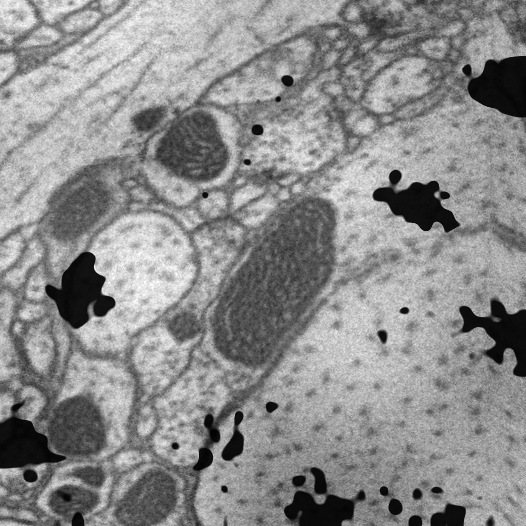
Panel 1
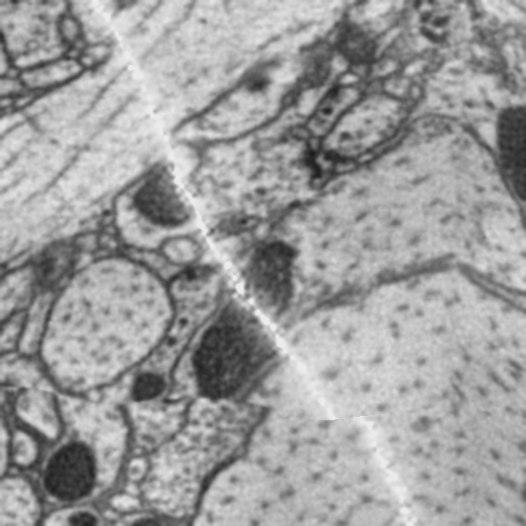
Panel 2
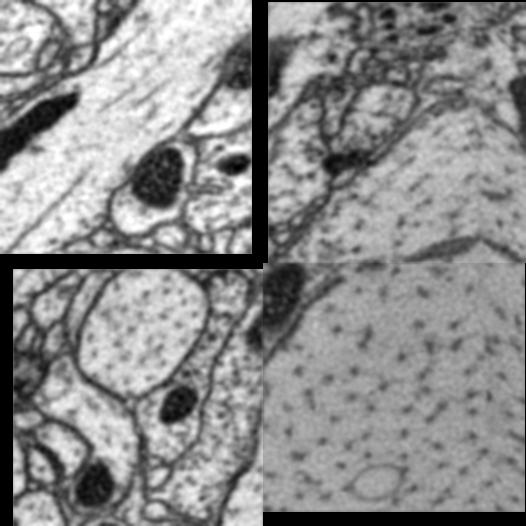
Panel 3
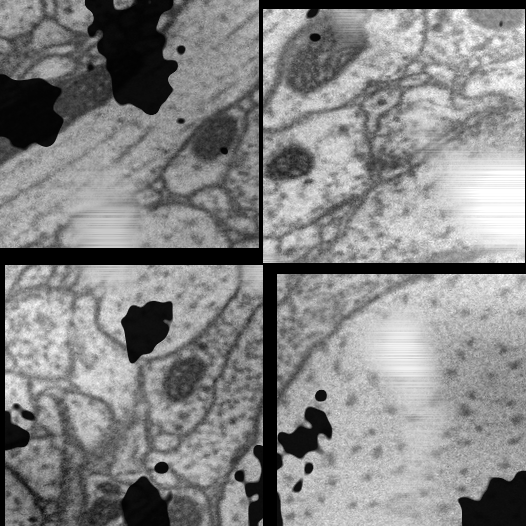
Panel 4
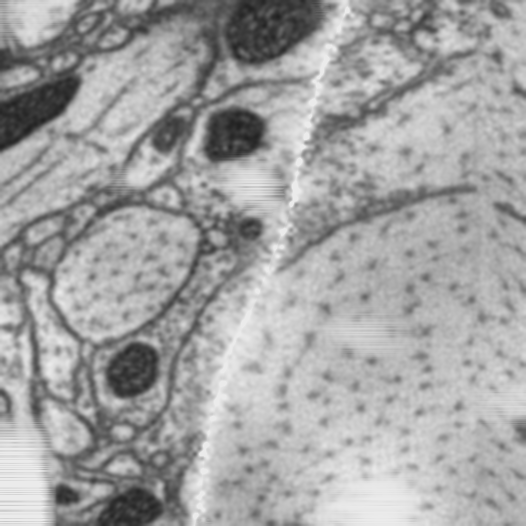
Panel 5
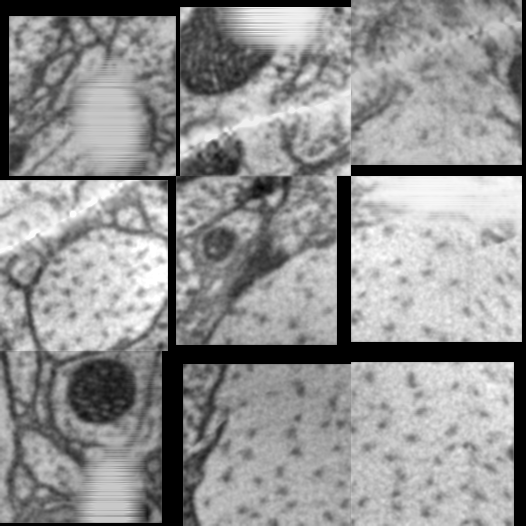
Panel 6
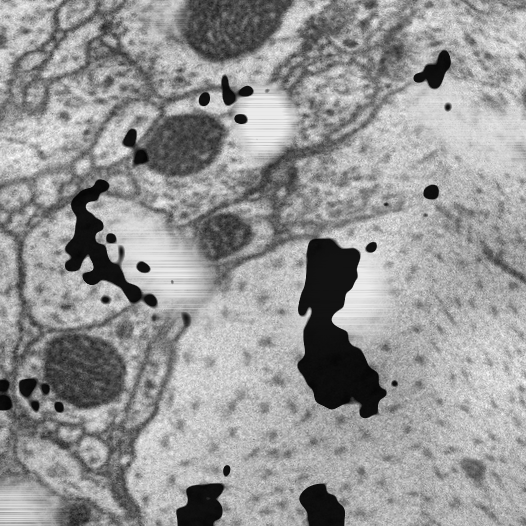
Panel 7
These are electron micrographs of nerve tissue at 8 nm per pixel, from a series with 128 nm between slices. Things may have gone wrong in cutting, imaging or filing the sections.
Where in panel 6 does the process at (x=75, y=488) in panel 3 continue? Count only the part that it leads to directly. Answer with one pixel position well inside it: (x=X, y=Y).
(x=7, y=305)

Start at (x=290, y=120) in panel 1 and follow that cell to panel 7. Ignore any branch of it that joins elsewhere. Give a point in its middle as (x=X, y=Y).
(x=208, y=148)

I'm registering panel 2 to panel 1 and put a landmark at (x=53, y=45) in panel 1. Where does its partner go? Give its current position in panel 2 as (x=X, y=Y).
(x=30, y=94)

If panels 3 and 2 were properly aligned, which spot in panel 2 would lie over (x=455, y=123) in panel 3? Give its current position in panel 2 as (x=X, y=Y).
(x=442, y=136)

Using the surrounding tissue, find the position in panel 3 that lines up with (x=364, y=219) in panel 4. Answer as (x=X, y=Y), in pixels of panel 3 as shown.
(x=326, y=220)

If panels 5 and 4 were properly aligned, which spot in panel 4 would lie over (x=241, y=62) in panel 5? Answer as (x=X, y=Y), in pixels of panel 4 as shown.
(x=292, y=84)

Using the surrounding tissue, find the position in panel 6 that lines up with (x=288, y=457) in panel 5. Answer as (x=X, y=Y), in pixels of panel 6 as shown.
(x=300, y=495)

